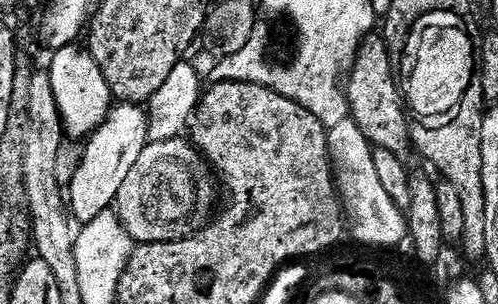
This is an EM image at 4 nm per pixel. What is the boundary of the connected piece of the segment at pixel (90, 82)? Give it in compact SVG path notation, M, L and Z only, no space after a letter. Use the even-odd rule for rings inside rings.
M68 44L56 49L52 56L53 61L47 65L47 71L64 131L70 137L88 138L108 118L110 108L114 107L113 91L107 86L107 78L103 78L103 70L99 70L99 62L95 62L95 58L84 47Z

